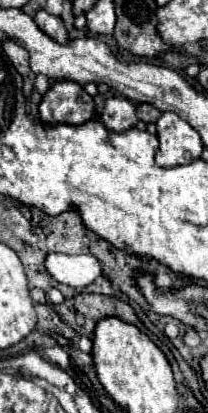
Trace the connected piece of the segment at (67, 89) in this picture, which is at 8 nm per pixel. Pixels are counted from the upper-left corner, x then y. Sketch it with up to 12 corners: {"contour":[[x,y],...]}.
{"contour":[[76,81],[54,83],[40,103],[44,123],[82,125],[92,97]]}

